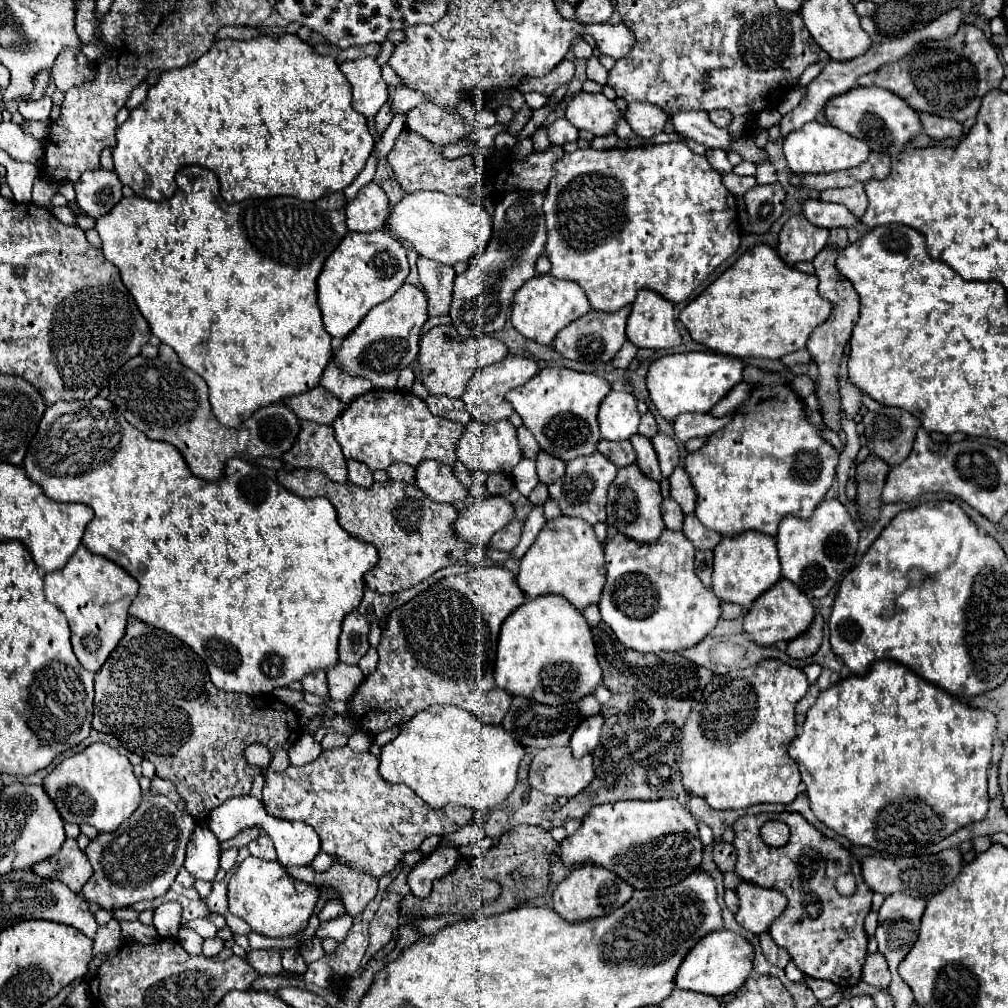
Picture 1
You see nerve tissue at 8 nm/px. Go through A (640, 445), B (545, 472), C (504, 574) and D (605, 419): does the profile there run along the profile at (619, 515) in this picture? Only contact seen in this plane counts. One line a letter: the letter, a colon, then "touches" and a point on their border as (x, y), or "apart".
A: touches (645, 474)
B: apart
C: apart
D: apart

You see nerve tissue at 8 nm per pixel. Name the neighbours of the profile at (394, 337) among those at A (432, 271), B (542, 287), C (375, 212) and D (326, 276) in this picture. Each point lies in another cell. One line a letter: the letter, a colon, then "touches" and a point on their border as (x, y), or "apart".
A: touches (427, 301)
B: apart
C: apart
D: touches (369, 313)

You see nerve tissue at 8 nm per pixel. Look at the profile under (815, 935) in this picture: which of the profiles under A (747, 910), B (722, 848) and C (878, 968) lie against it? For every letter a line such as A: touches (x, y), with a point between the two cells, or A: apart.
A: touches (774, 890)
B: touches (735, 856)
C: touches (862, 966)

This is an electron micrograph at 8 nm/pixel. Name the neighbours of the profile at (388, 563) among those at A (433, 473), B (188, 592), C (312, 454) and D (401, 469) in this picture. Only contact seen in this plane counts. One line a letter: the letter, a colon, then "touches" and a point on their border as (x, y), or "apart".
A: touches (431, 498)
B: touches (338, 522)
C: touches (323, 473)
D: touches (400, 481)

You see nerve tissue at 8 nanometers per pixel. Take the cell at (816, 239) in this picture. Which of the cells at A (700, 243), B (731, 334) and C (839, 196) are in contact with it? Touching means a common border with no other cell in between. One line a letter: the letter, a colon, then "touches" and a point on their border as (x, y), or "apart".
A: apart
B: touches (782, 258)
C: apart

